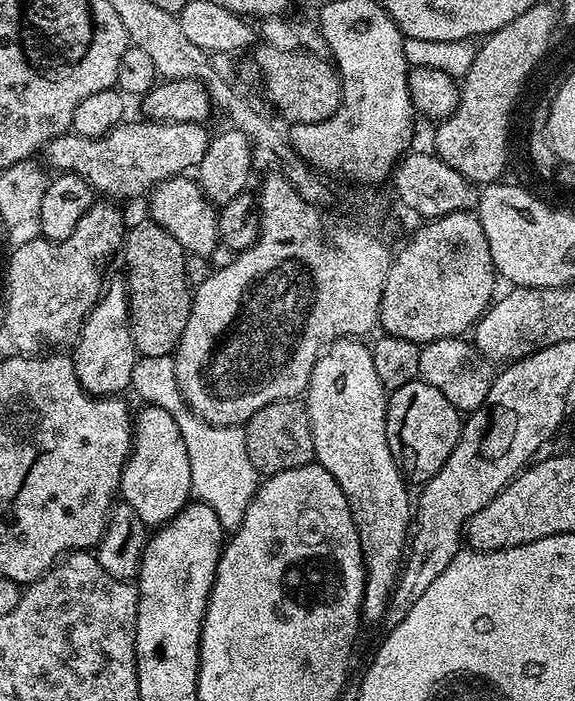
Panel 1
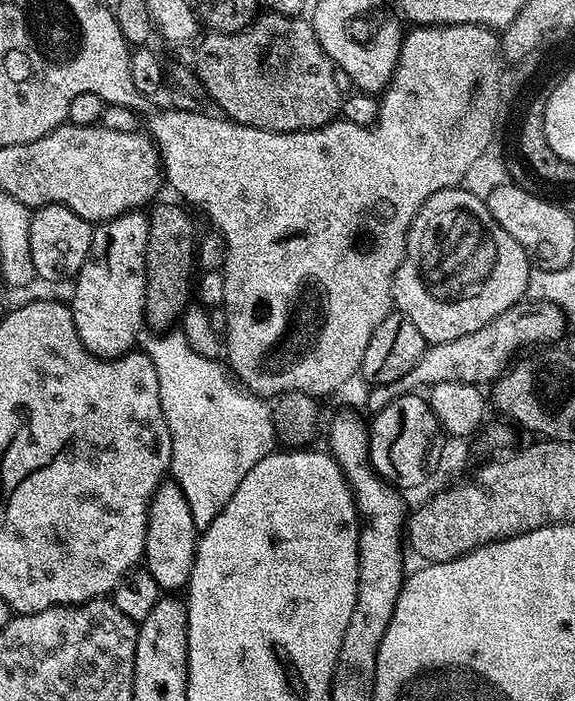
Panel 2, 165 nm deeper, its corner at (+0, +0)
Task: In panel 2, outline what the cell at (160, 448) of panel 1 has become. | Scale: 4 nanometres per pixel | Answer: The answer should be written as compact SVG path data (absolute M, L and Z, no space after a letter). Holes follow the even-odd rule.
M174 482L161 484L159 490L152 495L148 504L148 525L146 526L146 546L144 547L143 567L157 582L161 593L176 594L187 589L188 579L196 561L196 545L198 543L198 530L194 526L194 518L190 514L190 502L186 502L186 494Z

